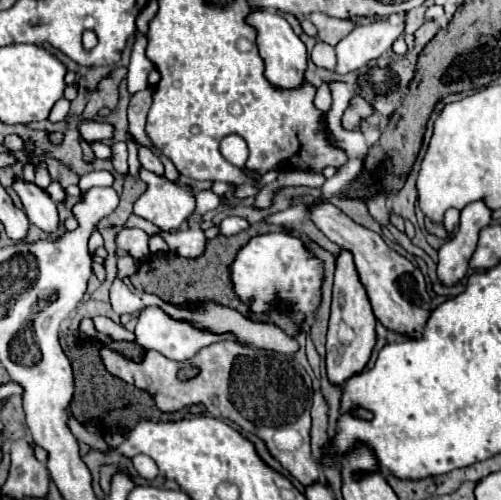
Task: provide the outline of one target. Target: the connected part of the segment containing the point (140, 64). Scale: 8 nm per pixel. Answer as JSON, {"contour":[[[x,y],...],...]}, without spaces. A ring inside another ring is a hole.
{"contour":[[[138,35],[136,43],[132,47],[132,57],[130,57],[130,65],[128,65],[128,91],[130,95],[134,95],[136,91],[142,91],[148,87],[148,75],[154,69],[152,61],[146,57],[146,35]]]}

